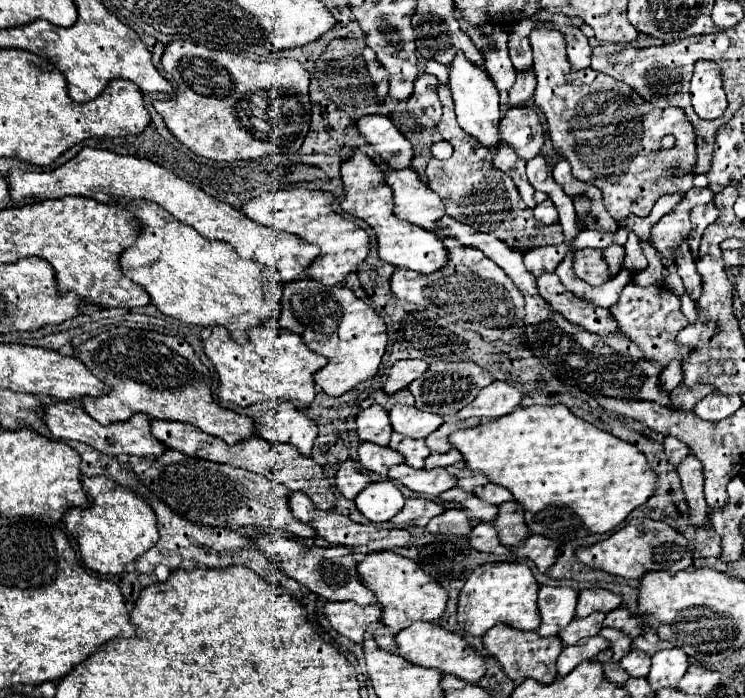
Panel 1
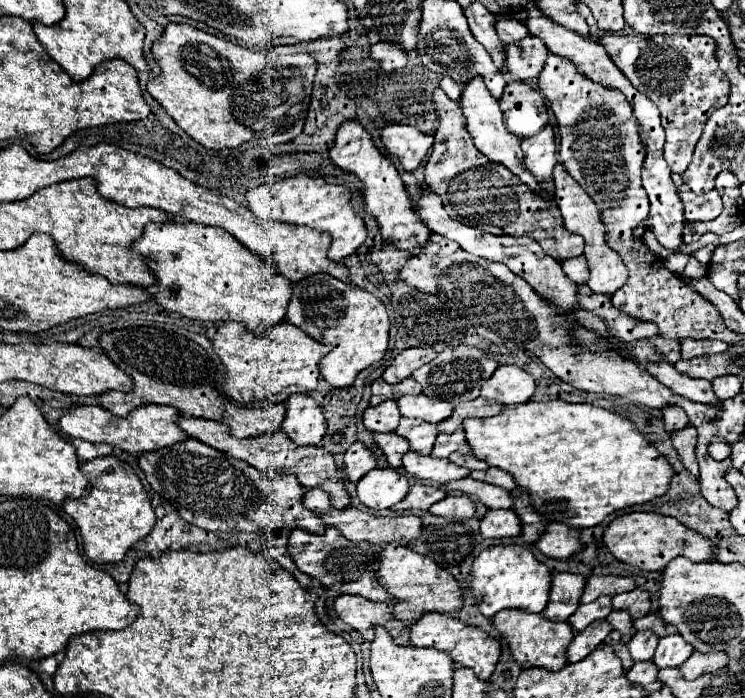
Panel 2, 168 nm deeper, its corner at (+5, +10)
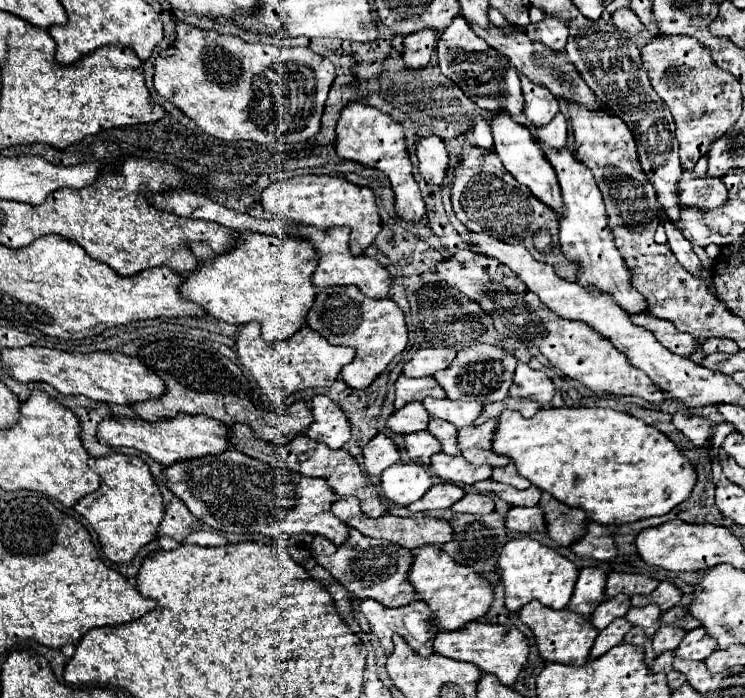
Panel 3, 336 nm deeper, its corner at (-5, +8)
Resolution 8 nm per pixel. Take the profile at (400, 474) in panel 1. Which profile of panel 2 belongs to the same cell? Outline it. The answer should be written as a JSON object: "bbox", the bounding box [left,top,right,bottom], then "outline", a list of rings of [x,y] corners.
{"bbox":[403,452,471,486],"outline":[[[417,452],[405,454],[403,468],[419,480],[429,480],[429,482],[435,482],[441,486],[451,480],[465,478],[471,474],[469,468],[461,468],[461,466],[449,462],[447,458],[433,458],[433,456],[423,456]]]}

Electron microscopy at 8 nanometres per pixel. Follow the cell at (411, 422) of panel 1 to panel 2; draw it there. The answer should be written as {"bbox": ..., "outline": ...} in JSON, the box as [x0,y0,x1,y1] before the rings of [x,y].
{"bbox":[397,394,455,424],"outline":[[[425,394],[403,396],[397,402],[399,402],[401,416],[421,418],[421,420],[435,422],[435,424],[447,420],[453,414],[453,410],[455,410],[455,406],[451,406],[449,402],[445,402],[441,398],[429,398]]]}

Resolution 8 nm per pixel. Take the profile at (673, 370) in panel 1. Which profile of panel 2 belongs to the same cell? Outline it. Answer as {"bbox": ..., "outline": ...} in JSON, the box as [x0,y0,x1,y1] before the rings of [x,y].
{"bbox":[681,338,729,358],"outline":[[[685,338],[681,342],[681,358],[695,358],[695,356],[705,356],[705,354],[719,354],[725,352],[729,344],[719,342],[719,340],[695,340],[695,338]]]}

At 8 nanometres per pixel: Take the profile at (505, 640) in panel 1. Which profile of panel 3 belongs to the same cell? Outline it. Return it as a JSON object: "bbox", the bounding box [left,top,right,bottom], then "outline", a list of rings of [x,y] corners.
{"bbox":[517,602,597,666],"outline":[[[529,602],[517,612],[519,620],[531,628],[539,656],[547,662],[561,662],[567,666],[583,666],[589,658],[589,650],[597,638],[597,630],[587,616],[579,616],[569,610],[551,610],[541,602]]]}

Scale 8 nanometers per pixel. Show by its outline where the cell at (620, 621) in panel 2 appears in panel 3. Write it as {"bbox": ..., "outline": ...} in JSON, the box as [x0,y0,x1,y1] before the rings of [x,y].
{"bbox":[625,604,661,638],"outline":[[[651,604],[651,606],[643,606],[643,608],[629,608],[629,612],[627,612],[625,618],[627,618],[633,626],[643,628],[643,632],[645,632],[647,638],[653,638],[653,634],[655,634],[655,632],[659,630],[659,626],[661,626],[659,616],[661,616],[659,606]]]}

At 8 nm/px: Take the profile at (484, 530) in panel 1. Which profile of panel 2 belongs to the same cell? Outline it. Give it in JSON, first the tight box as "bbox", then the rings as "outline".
{"bbox":[481,510,521,538],"outline":[[[487,510],[481,520],[481,534],[485,538],[505,538],[521,534],[521,520],[515,510]]]}

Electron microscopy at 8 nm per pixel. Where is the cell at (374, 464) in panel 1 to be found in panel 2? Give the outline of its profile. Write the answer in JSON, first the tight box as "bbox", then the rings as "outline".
{"bbox":[375,432,409,468],"outline":[[[395,432],[389,434],[375,434],[375,442],[379,444],[379,448],[383,450],[383,454],[387,456],[389,466],[393,468],[401,468],[401,460],[403,454],[409,452],[409,442],[405,438],[401,438]]]}

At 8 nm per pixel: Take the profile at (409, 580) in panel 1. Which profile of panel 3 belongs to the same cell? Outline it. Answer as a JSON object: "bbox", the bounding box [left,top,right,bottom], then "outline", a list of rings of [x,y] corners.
{"bbox":[407,546,493,630],"outline":[[[423,546],[413,558],[413,564],[407,572],[409,584],[415,588],[415,594],[431,608],[433,624],[441,630],[459,630],[471,620],[483,618],[493,602],[493,590],[485,578],[475,570],[453,562],[439,546]]]}

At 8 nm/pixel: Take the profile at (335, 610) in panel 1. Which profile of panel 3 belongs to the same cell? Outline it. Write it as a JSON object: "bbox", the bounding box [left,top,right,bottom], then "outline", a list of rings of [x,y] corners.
{"bbox":[359,598,439,654],"outline":[[[367,598],[361,602],[359,610],[367,618],[375,636],[391,638],[393,634],[399,634],[417,654],[433,654],[433,640],[439,628],[431,624],[433,614],[429,612],[427,604],[423,604],[423,600],[413,600],[401,608],[387,608],[377,600]]]}

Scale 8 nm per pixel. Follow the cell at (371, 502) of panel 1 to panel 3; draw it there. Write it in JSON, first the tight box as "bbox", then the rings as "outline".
{"bbox":[379,464,433,506],"outline":[[[393,464],[381,474],[379,486],[389,502],[397,506],[409,506],[433,486],[433,478],[425,466]]]}

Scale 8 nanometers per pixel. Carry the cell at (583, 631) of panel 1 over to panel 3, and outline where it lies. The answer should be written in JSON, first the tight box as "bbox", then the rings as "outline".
{"bbox":[591,594,631,630],"outline":[[[619,594],[611,600],[605,600],[603,604],[599,604],[599,608],[591,614],[591,624],[597,628],[597,630],[603,630],[607,628],[615,618],[621,618],[627,614],[627,610],[631,608],[631,602],[629,602],[629,596],[627,594]]]}

